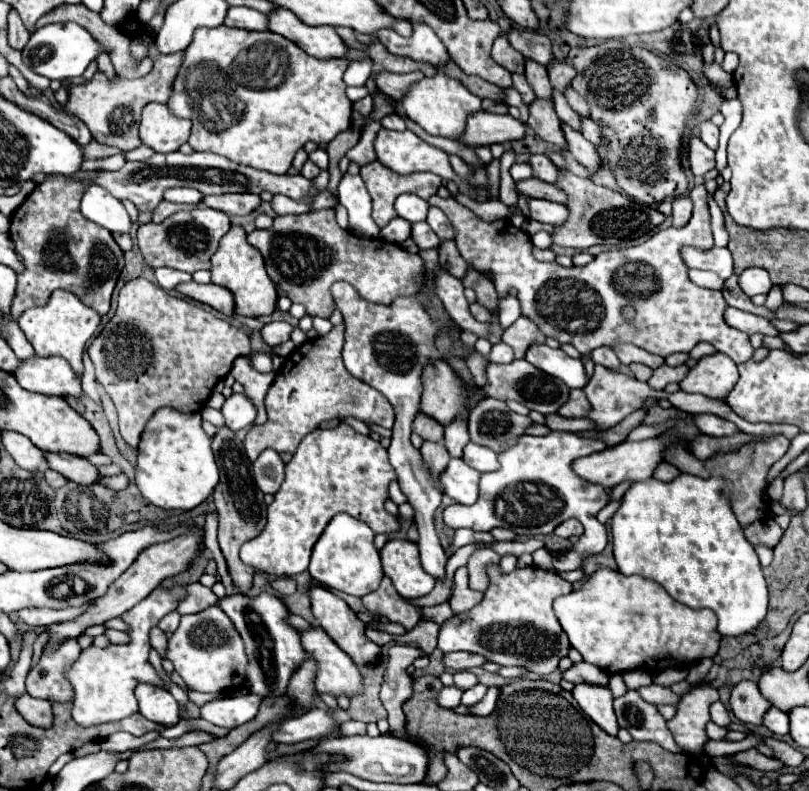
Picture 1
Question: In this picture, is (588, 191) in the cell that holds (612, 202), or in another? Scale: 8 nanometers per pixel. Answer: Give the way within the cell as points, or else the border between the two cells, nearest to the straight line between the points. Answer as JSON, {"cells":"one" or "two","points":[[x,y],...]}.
{"cells":"one","points":[[598,201]]}

